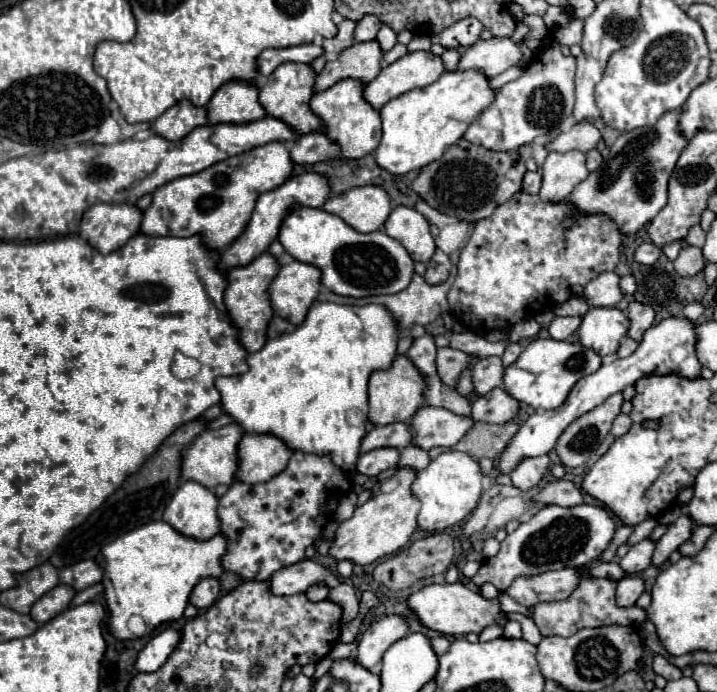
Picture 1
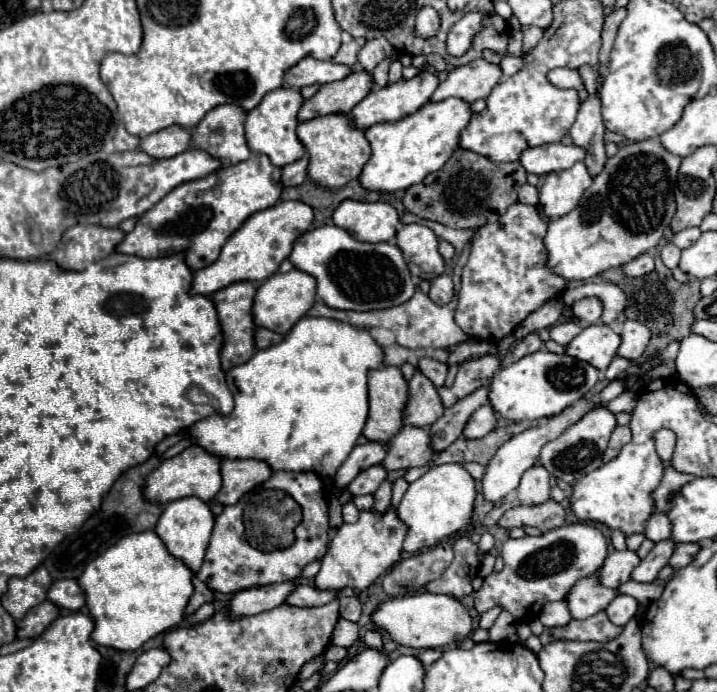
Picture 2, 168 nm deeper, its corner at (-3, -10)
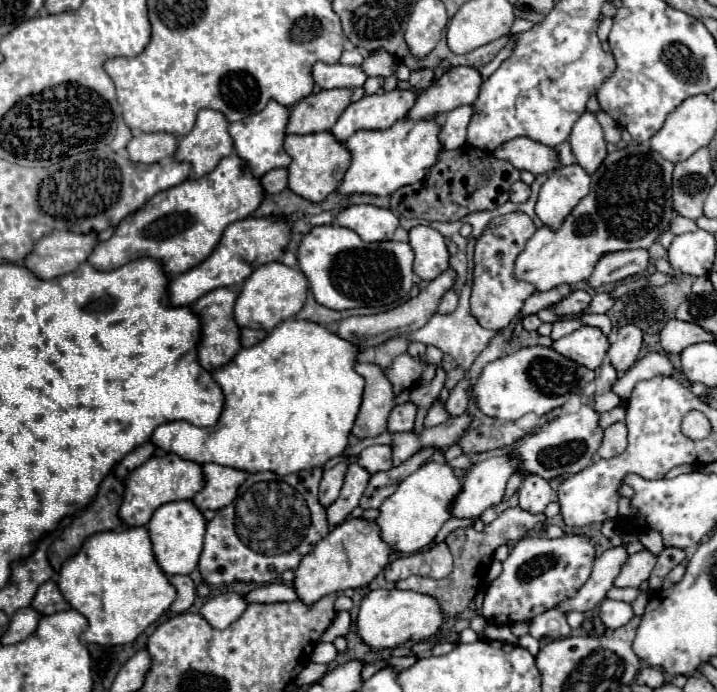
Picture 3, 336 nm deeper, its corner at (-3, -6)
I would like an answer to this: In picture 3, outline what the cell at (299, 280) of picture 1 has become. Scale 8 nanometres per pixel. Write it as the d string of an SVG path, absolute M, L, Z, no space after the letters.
M279 261L267 263L265 267L259 267L257 271L253 271L253 275L243 283L241 295L237 297L237 303L235 303L235 321L241 327L273 331L277 323L289 317L295 317L301 311L307 299L307 289L309 289L307 277L303 275L301 269L287 267Z

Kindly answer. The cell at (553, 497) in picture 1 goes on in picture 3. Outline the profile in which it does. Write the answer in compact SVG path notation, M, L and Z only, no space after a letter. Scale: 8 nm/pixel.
M513 507L513 509L507 509L503 511L491 525L487 525L481 533L477 533L473 527L465 527L465 529L455 529L447 535L445 543L449 545L453 557L455 557L455 563L453 563L453 571L449 577L445 579L427 579L427 577L409 577L409 579L403 579L399 581L395 587L397 589L411 589L411 591L419 591L419 593L429 593L433 597L437 597L437 601L441 603L443 611L445 611L445 617L453 617L457 613L461 613L469 599L475 597L475 593L479 589L485 587L485 575L487 575L487 569L491 565L491 559L493 559L493 553L499 545L505 545L507 541L519 541L529 529L535 527L535 523L545 523L547 517L543 513L529 513L529 511L523 511L521 507Z

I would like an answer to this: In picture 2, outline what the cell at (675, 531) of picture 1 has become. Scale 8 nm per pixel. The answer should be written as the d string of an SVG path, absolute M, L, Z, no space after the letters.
M671 539L655 543L655 547L649 551L649 555L633 569L631 581L639 581L639 583L655 581L657 573L667 565L671 553L673 553L673 541Z

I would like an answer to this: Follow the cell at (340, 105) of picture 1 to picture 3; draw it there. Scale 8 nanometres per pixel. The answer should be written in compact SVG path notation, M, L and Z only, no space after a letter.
M331 131L321 133L307 133L307 135L287 135L285 137L285 151L291 155L289 169L289 189L313 203L321 203L329 193L333 193L349 165L351 165L351 153L345 147L345 143L337 141Z

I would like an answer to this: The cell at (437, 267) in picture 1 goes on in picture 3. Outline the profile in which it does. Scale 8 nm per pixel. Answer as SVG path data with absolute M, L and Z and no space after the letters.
M449 289L449 291L445 291L445 295L441 297L437 311L441 311L441 313L451 313L451 311L455 311L455 307L457 307L457 293L455 293L455 289Z

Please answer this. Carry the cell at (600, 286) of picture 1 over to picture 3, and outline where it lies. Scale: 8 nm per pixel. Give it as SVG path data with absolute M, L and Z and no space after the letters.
M573 291L569 297L565 297L561 303L553 307L557 315L573 315L587 309L591 303L591 295L587 291Z

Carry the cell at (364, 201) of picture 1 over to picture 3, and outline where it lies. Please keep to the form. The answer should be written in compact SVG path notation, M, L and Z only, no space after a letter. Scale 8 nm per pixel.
M351 205L343 209L335 221L355 231L363 241L389 241L399 227L399 219L391 209L375 205Z

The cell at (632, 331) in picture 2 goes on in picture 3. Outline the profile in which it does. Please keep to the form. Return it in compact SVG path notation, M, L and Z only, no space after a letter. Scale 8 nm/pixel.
M629 323L621 327L617 333L617 341L607 351L609 363L613 363L613 367L617 367L619 373L625 373L637 361L641 343L643 343L643 331L637 325Z

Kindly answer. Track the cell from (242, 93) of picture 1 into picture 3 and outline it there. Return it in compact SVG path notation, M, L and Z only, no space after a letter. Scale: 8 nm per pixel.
M205 109L197 115L197 123L189 135L179 139L175 159L189 161L193 177L207 175L221 159L233 153L233 139L229 135L229 121L221 111Z

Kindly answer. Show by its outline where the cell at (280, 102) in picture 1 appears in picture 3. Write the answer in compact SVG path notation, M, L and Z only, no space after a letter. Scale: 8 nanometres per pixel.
M271 99L263 111L229 125L229 133L233 137L235 151L241 159L245 159L251 165L253 175L263 177L267 171L271 171L275 167L289 167L291 159L289 159L289 153L283 147L287 123L289 123L289 107Z

